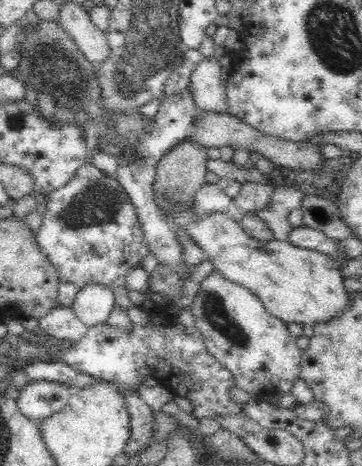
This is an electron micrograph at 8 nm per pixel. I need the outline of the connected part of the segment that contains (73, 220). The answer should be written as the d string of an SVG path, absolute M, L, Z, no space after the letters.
M85 162L76 170L66 185L47 195L43 222L35 238L38 249L50 260L50 263L54 264L54 268L58 271L59 297L57 301L62 306L71 307L76 293L81 291L84 285L90 285L90 283L106 285L112 289L115 296L115 307L106 321L107 325L131 332L133 324L128 318L128 309L132 303L128 296L126 275L132 267L140 264L149 255L149 247L144 241L135 207L127 193L124 193L123 187L118 183L116 177L100 171L94 164Z

